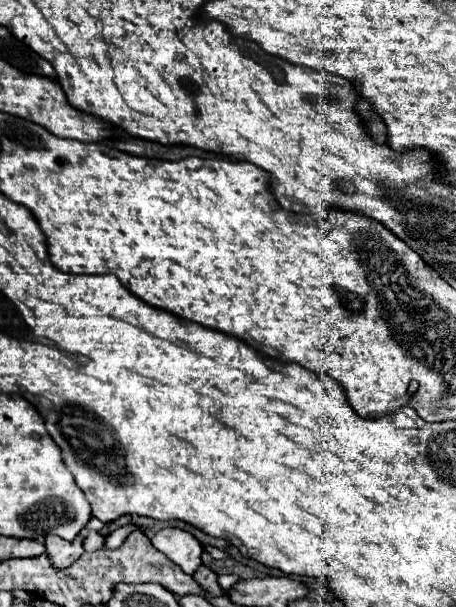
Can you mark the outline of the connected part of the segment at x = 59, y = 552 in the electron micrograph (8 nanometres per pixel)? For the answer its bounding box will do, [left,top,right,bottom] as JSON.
[45,534,85,570]

